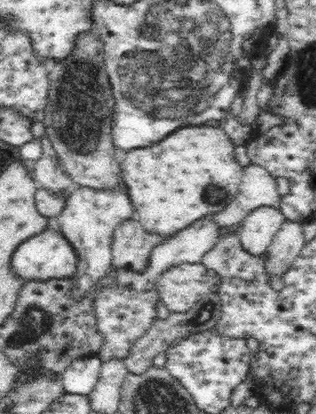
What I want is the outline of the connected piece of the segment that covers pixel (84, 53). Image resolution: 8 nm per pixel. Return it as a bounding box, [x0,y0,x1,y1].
[43,31,122,189]

